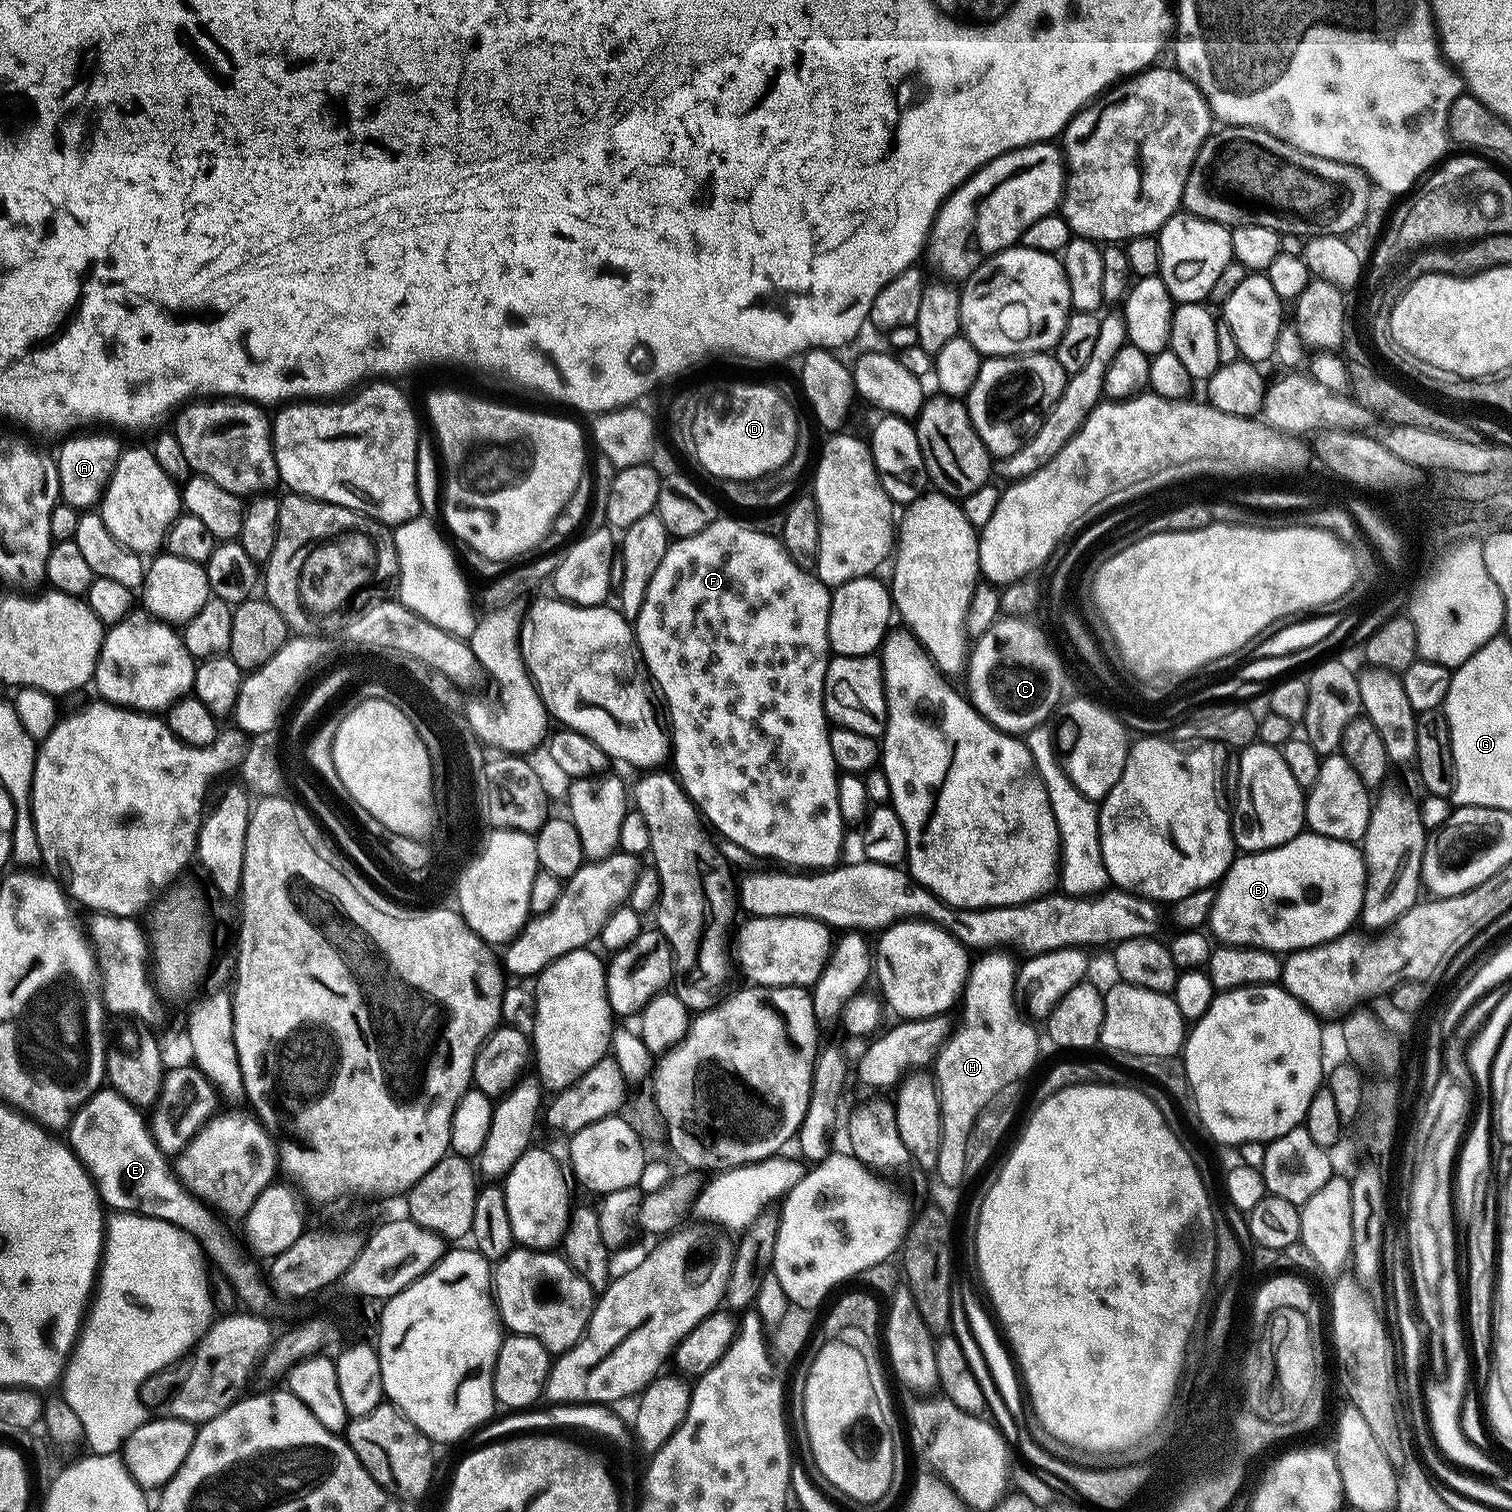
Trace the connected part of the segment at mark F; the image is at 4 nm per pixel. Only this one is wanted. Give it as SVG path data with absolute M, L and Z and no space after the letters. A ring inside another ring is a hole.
M717 518L706 530L702 530L693 536L682 536L673 539L666 550L666 558L662 558L662 563L658 570L654 570L654 578L650 578L650 586L646 586L646 598L642 602L639 614L634 617L634 631L636 634L636 645L640 648L640 656L644 660L645 669L655 687L664 695L664 700L668 703L668 716L672 719L670 724L670 760L676 763L674 769L678 781L697 809L702 813L703 819L707 821L713 829L717 828L726 839L732 844L737 844L740 848L745 848L748 852L753 852L756 856L766 856L772 860L778 860L782 864L794 864L798 870L827 870L835 868L841 863L840 851L844 848L844 828L846 821L842 818L842 810L838 810L838 769L834 762L834 754L830 750L830 721L824 712L824 686L822 681L826 678L827 666L830 659L830 649L828 647L828 623L830 622L830 602L832 592L828 585L819 580L811 571L798 566L781 544L781 541L771 536L768 532L759 532L756 528L747 528L740 520L724 520Z

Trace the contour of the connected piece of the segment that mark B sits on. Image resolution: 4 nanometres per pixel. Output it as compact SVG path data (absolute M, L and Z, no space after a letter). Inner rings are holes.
M1303 831L1290 842L1286 842L1277 848L1271 848L1265 852L1240 854L1233 859L1224 879L1219 881L1215 889L1216 897L1212 903L1212 913L1208 916L1207 927L1212 928L1211 935L1217 936L1219 943L1234 948L1261 948L1267 952L1287 954L1297 952L1300 948L1313 948L1319 944L1330 942L1334 938L1344 935L1359 921L1360 912L1364 909L1364 887L1366 886L1366 866L1364 865L1364 853L1356 844L1347 844L1334 838L1320 836L1316 832Z

